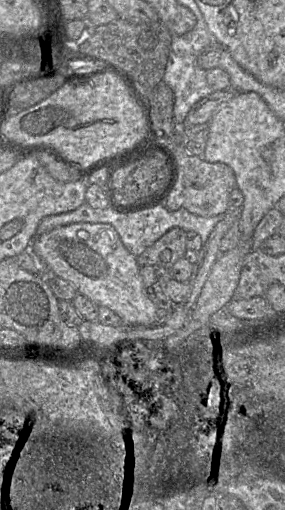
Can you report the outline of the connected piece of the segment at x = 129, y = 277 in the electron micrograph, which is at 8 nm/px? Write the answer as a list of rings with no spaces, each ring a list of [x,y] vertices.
[[[75,223],[57,227],[40,236],[36,236],[29,249],[39,256],[47,266],[48,275],[57,275],[71,282],[77,292],[98,306],[105,306],[115,312],[123,324],[151,325],[164,313],[147,297],[140,275],[140,265],[122,243],[119,234],[110,224]]]

